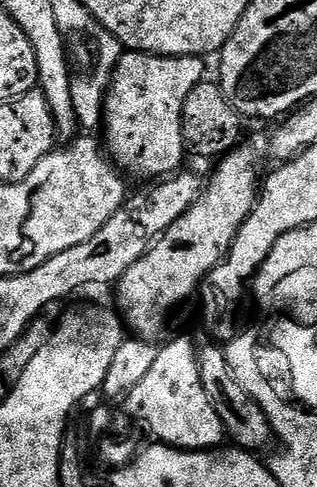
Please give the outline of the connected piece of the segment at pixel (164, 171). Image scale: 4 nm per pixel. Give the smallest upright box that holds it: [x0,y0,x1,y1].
[102,52,205,179]

